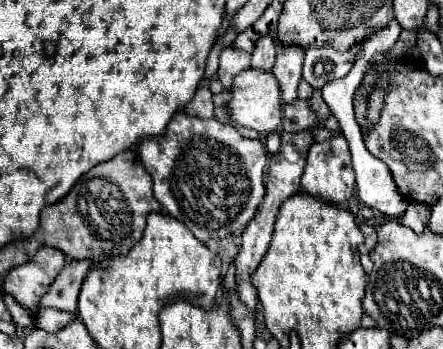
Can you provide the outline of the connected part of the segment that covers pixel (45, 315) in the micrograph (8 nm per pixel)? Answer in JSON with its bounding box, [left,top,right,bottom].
[35,310,77,332]

